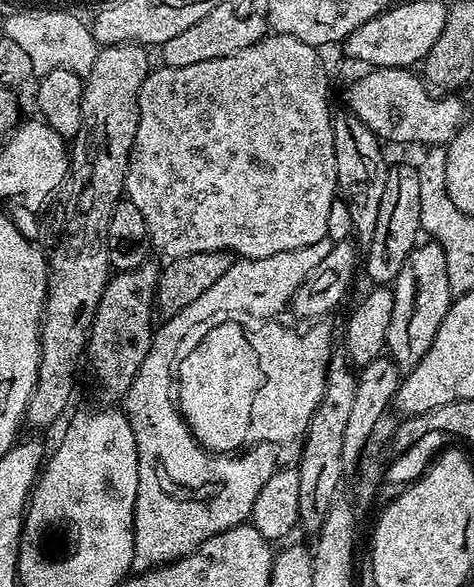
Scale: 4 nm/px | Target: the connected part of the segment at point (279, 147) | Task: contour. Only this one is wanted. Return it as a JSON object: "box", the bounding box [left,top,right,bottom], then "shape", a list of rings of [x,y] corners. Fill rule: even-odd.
{"box":[125,32,337,259],"shape":[[[272,32],[253,43],[253,47],[245,47],[228,57],[193,63],[189,67],[155,67],[147,74],[139,96],[137,139],[133,139],[133,151],[127,160],[125,197],[133,203],[133,207],[141,210],[150,244],[154,248],[156,245],[164,253],[164,258],[221,251],[239,259],[265,259],[265,255],[309,247],[326,238],[329,207],[337,199],[337,186],[335,146],[331,144],[333,112],[327,102],[327,69],[319,53],[316,46],[301,43],[301,39],[293,39],[293,35]]]}

